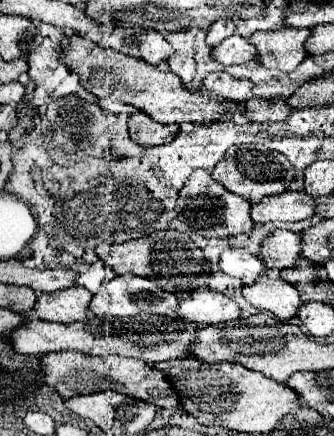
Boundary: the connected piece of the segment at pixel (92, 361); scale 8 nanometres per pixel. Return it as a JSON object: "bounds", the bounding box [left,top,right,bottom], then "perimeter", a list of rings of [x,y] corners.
{"bounds":[41,351,179,407],"perimeter":[[[55,351],[41,357],[41,371],[43,371],[43,383],[53,387],[55,393],[59,393],[63,399],[113,389],[123,395],[131,395],[131,397],[155,403],[157,407],[179,407],[179,399],[171,389],[169,381],[165,379],[165,375],[151,369],[141,359],[129,359],[119,355],[91,357],[79,351],[59,351],[59,353]]]}

